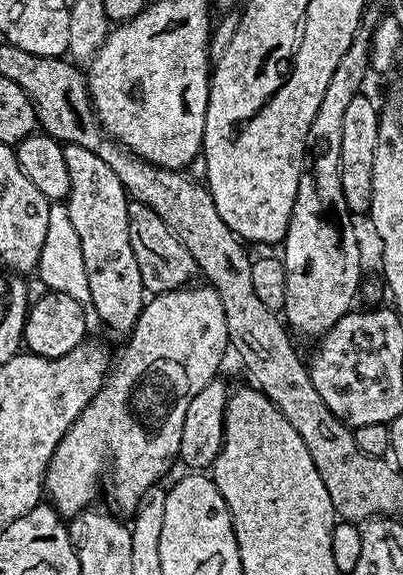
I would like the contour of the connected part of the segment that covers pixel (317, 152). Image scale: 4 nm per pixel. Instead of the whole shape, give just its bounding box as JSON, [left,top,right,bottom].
[281,32,371,340]

